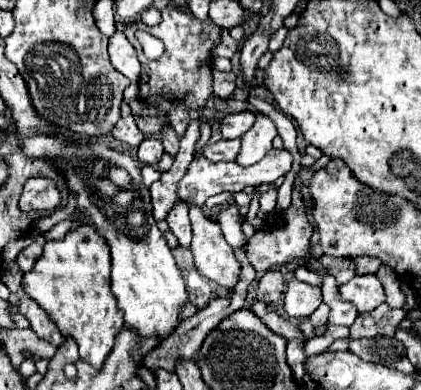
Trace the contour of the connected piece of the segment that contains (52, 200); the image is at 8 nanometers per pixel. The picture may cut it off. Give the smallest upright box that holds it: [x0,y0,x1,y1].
[20,177,60,211]

